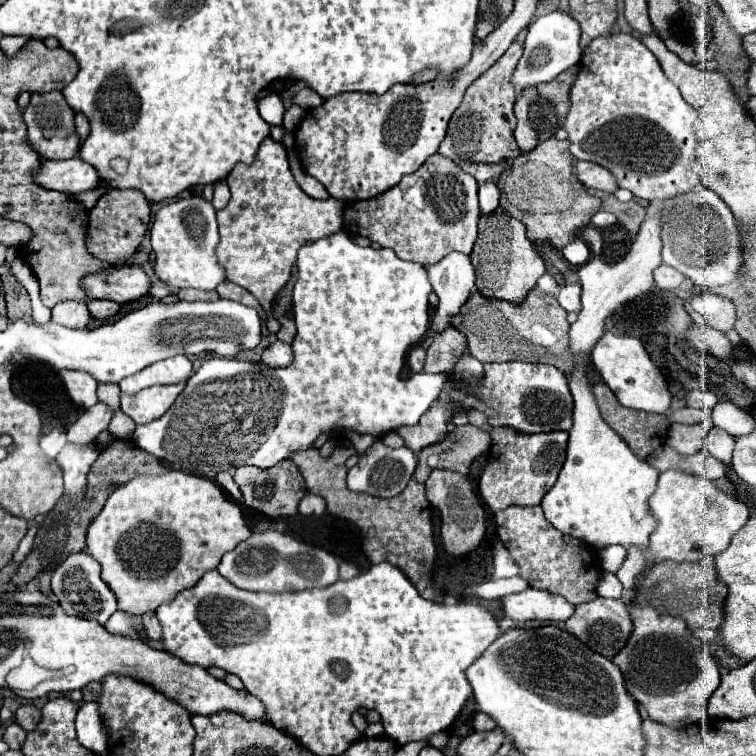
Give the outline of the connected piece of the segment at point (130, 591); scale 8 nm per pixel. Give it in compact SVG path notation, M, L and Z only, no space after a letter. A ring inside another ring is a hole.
M167 470L167 472L157 474L157 476L143 474L143 476L137 476L137 478L129 480L127 484L119 486L119 488L107 498L107 502L105 502L103 510L99 512L99 516L89 524L85 552L101 564L101 578L103 578L103 582L113 590L113 594L117 596L117 608L123 610L123 612L129 612L129 614L133 614L133 616L141 616L141 614L145 614L145 612L157 610L157 606L161 606L161 604L171 602L177 592L181 592L181 590L185 590L185 588L191 588L205 572L217 568L217 564L221 562L221 558L223 558L225 552L233 550L241 540L249 538L249 534L251 534L251 530L247 528L247 524L245 524L245 520L243 520L241 508L239 508L235 502L227 500L225 494L221 492L221 488L219 488L215 482L211 482L211 480L207 480L207 478L203 478L203 476L185 474L185 472L181 472L181 470Z

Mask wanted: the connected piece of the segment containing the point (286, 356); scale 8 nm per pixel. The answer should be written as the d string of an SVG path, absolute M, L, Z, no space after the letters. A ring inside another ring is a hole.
M275 340L273 344L269 344L261 356L261 360L271 366L271 368L287 368L293 362L293 350L291 344L283 344L279 340Z

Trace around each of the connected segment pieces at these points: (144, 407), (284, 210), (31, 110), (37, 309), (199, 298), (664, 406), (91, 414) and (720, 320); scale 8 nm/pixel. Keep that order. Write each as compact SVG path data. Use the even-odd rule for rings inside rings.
M185 382L173 386L151 386L149 390L141 390L141 394L135 394L133 398L121 398L121 410L137 424L151 422L165 414L165 410L173 404L183 386Z
M265 138L255 154L255 160L251 164L239 162L227 176L227 184L231 190L231 200L225 206L225 210L217 212L217 222L219 222L219 244L217 244L217 258L221 266L225 266L227 280L233 284L243 286L249 290L261 304L261 308L268 314L266 326L271 333L277 333L280 324L272 316L271 309L273 298L277 292L285 286L285 282L291 276L291 268L295 266L297 260L297 250L307 244L315 242L319 238L327 238L331 234L341 232L343 226L343 202L335 198L327 200L315 200L307 196L297 182L291 176L287 154L283 144L273 142L271 138Z
M43 92L33 94L29 106L23 112L23 120L27 124L27 140L33 150L45 160L65 160L73 158L79 150L79 138L75 134L73 124L73 110L67 106L61 92Z
M31 294L31 298L33 298L33 322L35 324L49 322L51 320L51 310L41 304L41 300L37 298L37 294Z
M185 288L177 292L179 300L183 302L211 302L211 300L219 300L219 294L213 292L205 292L205 290L193 290L193 288Z
M605 332L591 352L591 362L595 370L601 374L603 382L611 388L611 392L623 406L657 414L665 414L669 409L671 394L667 390L665 378L659 372L659 368L651 362L649 354L637 338L615 336L611 332Z
M97 402L95 406L87 408L75 424L71 424L67 428L67 440L69 442L77 442L77 444L87 444L93 442L97 438L97 434L107 428L109 420L113 416L113 410L109 406L105 406L103 402Z
M703 292L689 298L685 308L697 326L711 326L719 332L729 332L735 326L735 306L723 296Z

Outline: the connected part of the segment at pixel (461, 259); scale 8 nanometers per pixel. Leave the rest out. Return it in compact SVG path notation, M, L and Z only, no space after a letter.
M451 252L439 264L427 266L433 292L439 296L433 324L437 332L449 328L449 316L457 314L469 294L475 290L475 268L469 254Z

